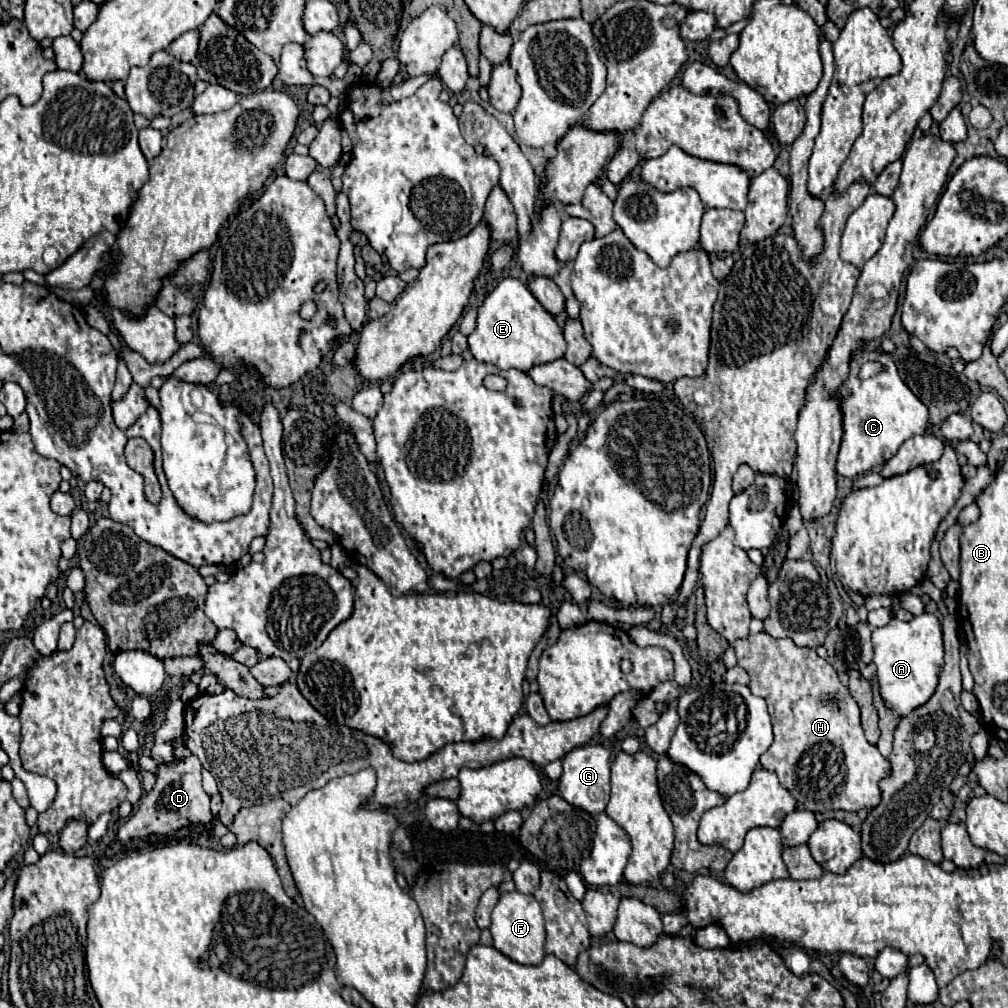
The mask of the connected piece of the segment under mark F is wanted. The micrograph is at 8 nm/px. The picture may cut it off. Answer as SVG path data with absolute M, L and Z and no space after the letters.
M519 891L501 893L499 903L493 909L493 923L491 923L493 947L501 951L505 957L521 963L521 965L539 965L545 957L545 929L543 929L543 913L541 905L535 901L533 895L523 895Z

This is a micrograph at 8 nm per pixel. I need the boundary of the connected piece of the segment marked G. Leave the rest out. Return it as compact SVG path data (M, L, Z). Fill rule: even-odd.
M583 745L571 749L563 757L563 773L559 777L561 797L579 809L587 809L591 815L603 813L609 801L609 763L611 755L603 745Z

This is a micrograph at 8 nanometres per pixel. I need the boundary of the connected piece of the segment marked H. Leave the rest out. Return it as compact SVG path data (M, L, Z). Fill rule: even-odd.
M765 631L749 635L745 641L737 639L733 647L737 653L737 663L749 673L749 689L767 701L773 721L775 739L761 755L763 769L773 771L781 785L795 797L797 805L813 813L825 813L833 809L859 811L877 807L881 801L879 781L889 775L891 765L879 753L879 749L865 739L859 707L831 663L821 659L813 649L797 647L791 639L775 639Z

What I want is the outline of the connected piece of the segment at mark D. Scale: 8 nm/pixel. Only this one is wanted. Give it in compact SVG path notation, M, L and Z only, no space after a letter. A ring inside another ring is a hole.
M175 739L173 743L173 757L175 761L169 763L159 763L157 767L157 783L143 797L139 803L139 809L135 815L131 815L127 821L121 821L115 839L117 841L129 841L129 839L141 839L149 835L159 835L159 833L171 833L181 827L187 827L191 823L207 823L211 821L211 797L205 795L201 787L201 761L187 749L187 745L181 739Z

